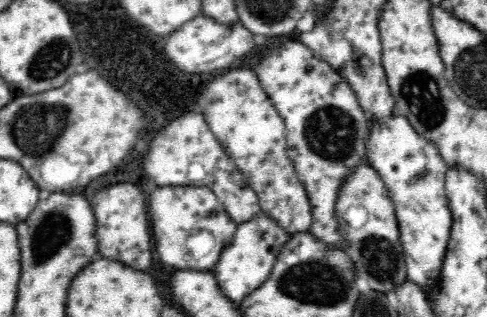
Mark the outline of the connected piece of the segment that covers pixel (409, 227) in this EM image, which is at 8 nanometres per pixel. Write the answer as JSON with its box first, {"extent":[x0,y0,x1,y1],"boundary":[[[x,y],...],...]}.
{"extent":[367,115,454,301],"boundary":[[[392,115],[380,125],[370,123],[370,127],[367,163],[376,168],[394,202],[407,281],[418,285],[430,301],[432,294],[443,289],[442,267],[454,221],[445,190],[446,162],[436,143],[420,135],[405,117]]]}

